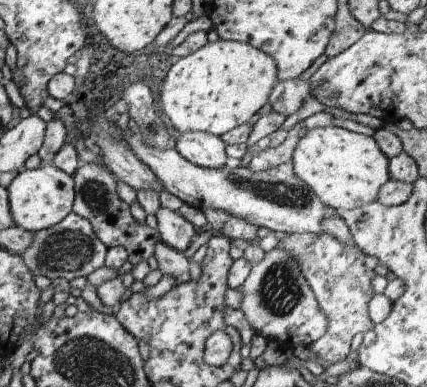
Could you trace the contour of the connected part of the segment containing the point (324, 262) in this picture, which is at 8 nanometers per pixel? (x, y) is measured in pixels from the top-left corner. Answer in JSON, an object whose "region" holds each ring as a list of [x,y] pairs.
{"region":[[[291,232],[279,240],[277,248],[287,250],[299,264],[301,274],[309,282],[309,288],[329,320],[329,328],[309,347],[313,354],[319,354],[330,365],[337,364],[351,352],[351,341],[357,334],[363,334],[374,327],[369,318],[368,306],[376,293],[372,282],[377,278],[373,269],[365,265],[365,252],[353,242],[345,244],[326,232]]]}

